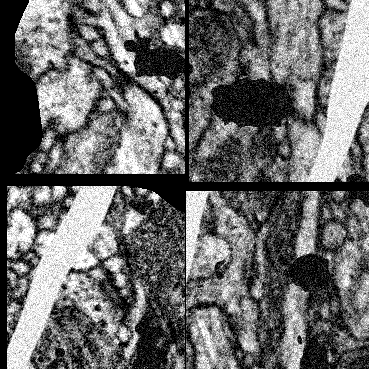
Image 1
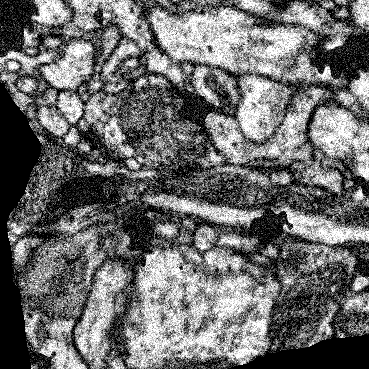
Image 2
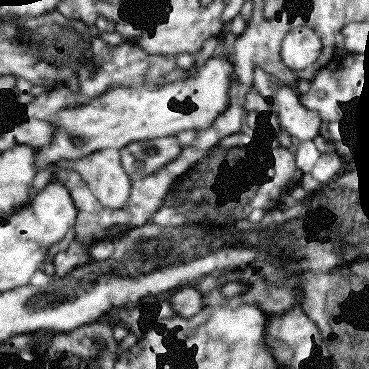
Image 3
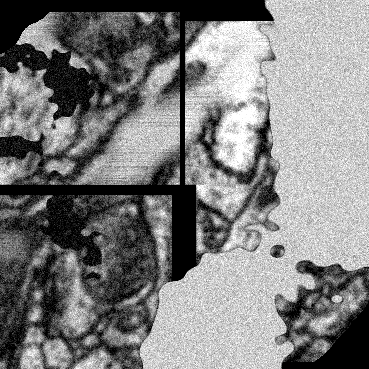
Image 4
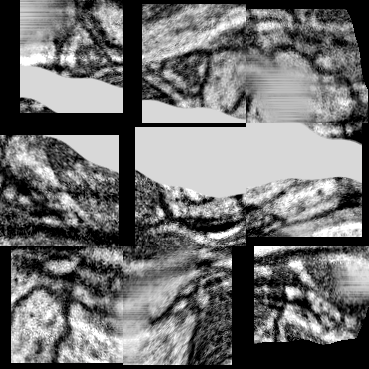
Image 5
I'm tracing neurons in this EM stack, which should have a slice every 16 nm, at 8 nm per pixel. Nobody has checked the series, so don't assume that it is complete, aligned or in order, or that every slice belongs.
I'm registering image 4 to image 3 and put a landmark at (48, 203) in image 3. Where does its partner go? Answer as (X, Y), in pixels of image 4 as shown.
(245, 144)

